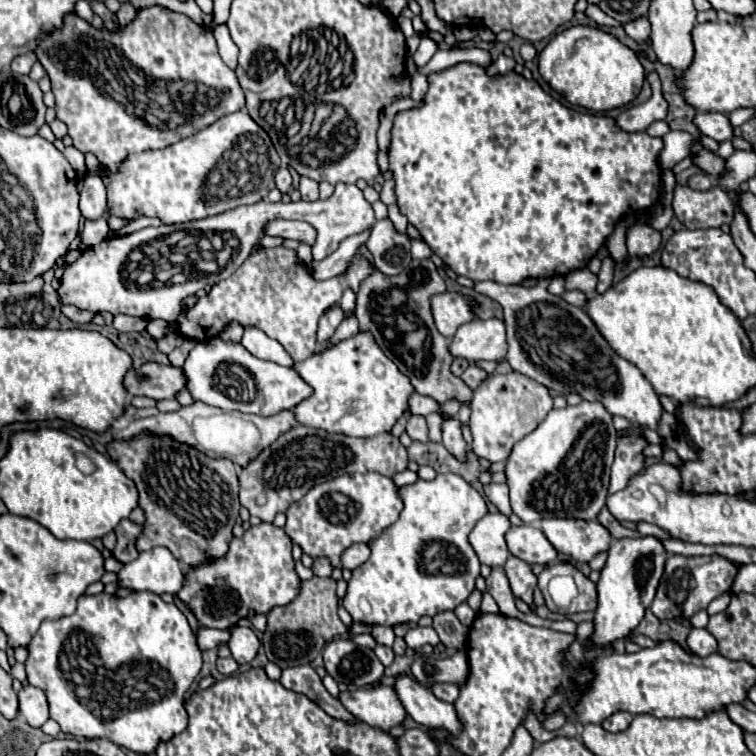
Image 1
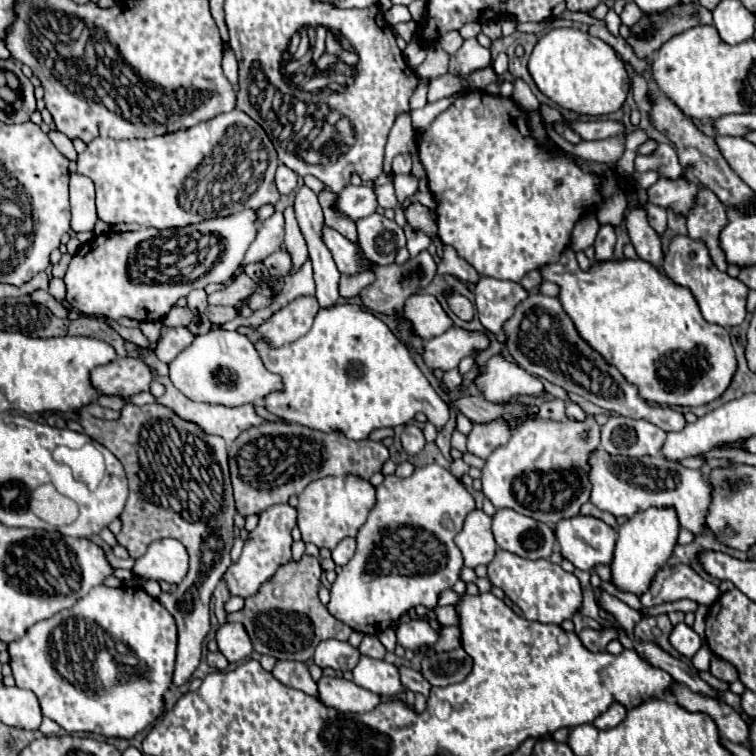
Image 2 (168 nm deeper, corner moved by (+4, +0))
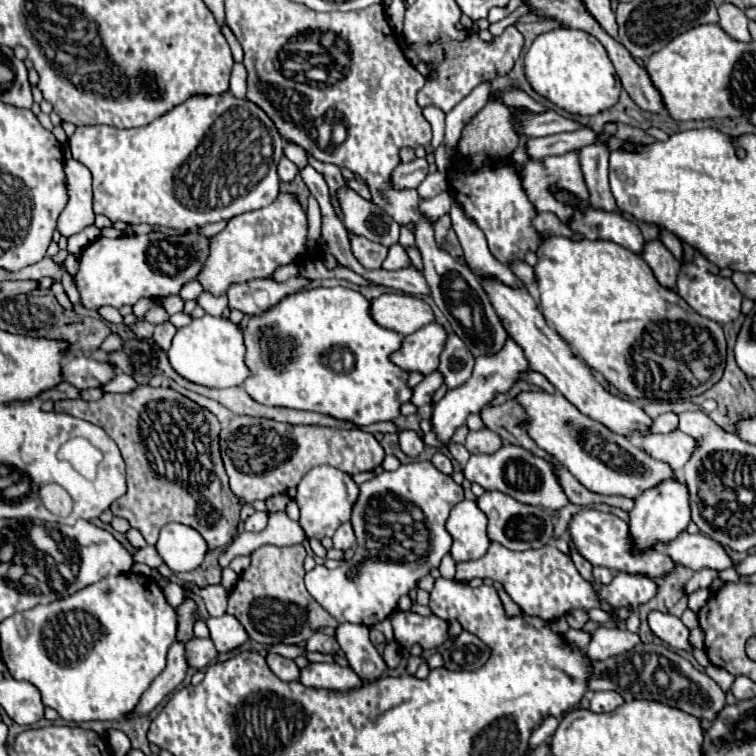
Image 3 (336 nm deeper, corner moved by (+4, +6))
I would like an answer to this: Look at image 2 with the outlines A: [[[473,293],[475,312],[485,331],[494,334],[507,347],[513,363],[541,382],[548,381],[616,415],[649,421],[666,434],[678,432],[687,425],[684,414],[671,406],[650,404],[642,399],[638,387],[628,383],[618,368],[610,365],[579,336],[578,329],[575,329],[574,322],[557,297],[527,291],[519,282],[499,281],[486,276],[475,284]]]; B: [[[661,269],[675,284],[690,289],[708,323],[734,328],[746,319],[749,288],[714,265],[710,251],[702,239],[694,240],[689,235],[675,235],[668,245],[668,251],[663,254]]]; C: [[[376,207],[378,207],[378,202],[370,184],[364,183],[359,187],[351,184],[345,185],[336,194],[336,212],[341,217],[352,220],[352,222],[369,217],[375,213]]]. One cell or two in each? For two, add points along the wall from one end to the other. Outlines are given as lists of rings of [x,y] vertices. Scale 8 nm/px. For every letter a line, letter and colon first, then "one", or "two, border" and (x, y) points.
A: two, border (532, 291), (513, 309), (501, 325), (505, 337), (504, 344)
B: one
C: one

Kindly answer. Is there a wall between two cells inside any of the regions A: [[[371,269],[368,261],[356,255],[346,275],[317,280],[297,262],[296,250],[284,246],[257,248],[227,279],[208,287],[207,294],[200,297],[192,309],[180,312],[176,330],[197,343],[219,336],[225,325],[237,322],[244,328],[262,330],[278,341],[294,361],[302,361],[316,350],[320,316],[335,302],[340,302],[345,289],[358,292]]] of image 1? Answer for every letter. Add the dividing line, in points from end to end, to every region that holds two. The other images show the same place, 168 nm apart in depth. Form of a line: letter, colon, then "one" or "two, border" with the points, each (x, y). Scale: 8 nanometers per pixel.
A: one

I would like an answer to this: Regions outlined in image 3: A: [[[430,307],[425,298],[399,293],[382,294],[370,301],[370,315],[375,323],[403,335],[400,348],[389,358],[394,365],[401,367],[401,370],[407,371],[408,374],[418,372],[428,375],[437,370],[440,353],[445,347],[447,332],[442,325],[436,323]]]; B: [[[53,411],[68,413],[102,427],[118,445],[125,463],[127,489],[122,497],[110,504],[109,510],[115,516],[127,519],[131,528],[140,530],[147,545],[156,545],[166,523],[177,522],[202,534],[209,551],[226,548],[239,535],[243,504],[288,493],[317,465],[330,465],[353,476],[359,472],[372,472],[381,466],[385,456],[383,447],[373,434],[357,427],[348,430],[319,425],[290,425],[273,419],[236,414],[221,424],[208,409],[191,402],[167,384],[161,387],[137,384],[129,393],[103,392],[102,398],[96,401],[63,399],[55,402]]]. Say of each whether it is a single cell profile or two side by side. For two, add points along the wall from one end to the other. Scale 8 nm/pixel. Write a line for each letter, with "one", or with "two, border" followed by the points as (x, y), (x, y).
A: two, border (434, 321), (428, 322), (403, 336)
B: two, border (221, 424), (218, 434), (220, 458), (230, 489), (243, 503)

